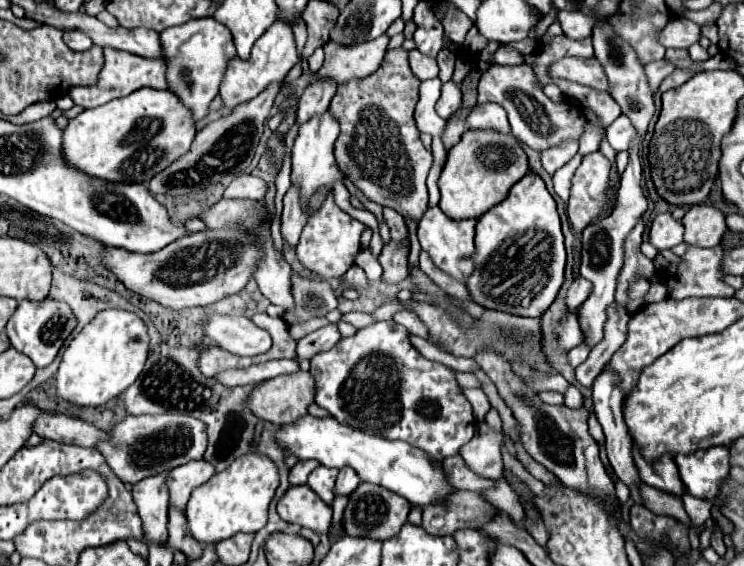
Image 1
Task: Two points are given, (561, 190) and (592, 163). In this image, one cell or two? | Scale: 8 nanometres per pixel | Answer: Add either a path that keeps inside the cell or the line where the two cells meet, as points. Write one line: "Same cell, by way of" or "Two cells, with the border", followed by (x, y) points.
Two cells, with the border (567, 201), (569, 198), (572, 176), (574, 175), (574, 172), (578, 169), (578, 166), (580, 166), (583, 157)

